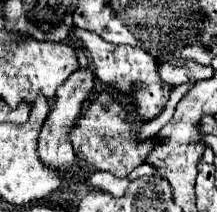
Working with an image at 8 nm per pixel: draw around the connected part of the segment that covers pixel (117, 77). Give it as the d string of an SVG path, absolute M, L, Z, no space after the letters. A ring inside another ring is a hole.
M74 28L70 36L74 40L80 40L84 44L84 48L88 50L88 54L92 58L96 76L104 84L112 86L116 92L124 92L124 94L134 96L134 100L138 104L138 114L142 118L152 120L154 116L158 116L164 110L172 86L168 86L168 84L164 84L160 80L160 76L156 72L158 62L156 62L154 56L150 56L148 52L144 52L140 48L134 48L134 46L116 46L116 44L110 44L110 42L102 40L98 34L92 34L92 32L80 30L80 28Z

